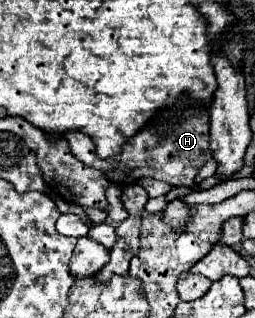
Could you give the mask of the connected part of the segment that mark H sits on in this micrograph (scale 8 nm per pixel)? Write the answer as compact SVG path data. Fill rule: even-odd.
M186 96L182 100L178 100L176 104L172 104L172 106L166 106L162 110L158 110L156 116L142 130L138 130L138 134L134 134L134 138L126 140L126 144L122 146L122 150L114 158L102 160L96 154L90 156L88 136L82 134L82 132L72 132L72 134L64 134L64 136L70 140L70 150L72 150L74 156L78 156L84 164L102 170L102 174L112 184L118 184L118 186L130 186L136 180L146 178L146 176L156 178L156 180L162 180L162 182L168 182L172 186L192 186L198 170L212 158L212 154L210 154L210 140L208 140L208 110L202 104L194 104Z

